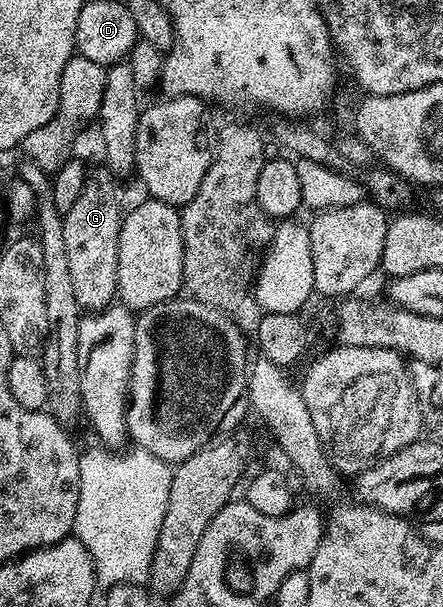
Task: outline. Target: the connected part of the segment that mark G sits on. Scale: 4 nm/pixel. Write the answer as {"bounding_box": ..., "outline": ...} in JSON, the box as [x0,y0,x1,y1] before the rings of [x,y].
{"bounding_box":[62,166,122,314],"outline":[[[100,166],[97,172],[89,171],[83,190],[70,210],[63,213],[62,234],[70,261],[70,275],[74,281],[74,298],[78,298],[81,309],[88,314],[101,312],[117,299],[118,234],[122,207],[116,184],[117,177],[107,167]]]}

